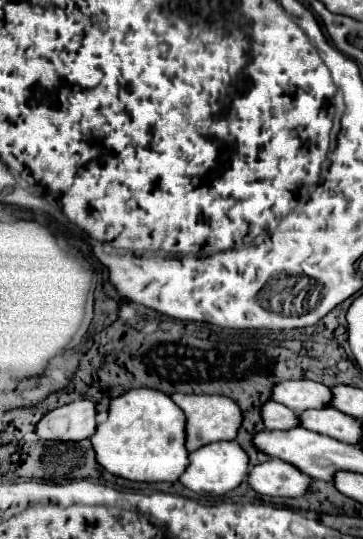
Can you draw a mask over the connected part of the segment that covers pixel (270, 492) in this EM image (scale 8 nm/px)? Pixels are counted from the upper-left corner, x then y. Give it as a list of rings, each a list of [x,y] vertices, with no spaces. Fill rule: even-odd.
[[[269,460],[249,470],[249,486],[263,496],[297,498],[307,492],[309,476],[283,460]]]

